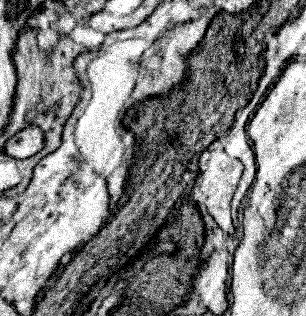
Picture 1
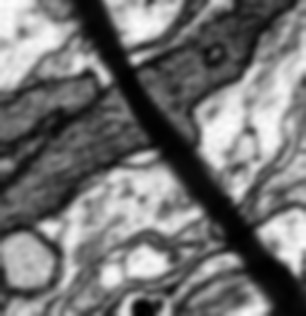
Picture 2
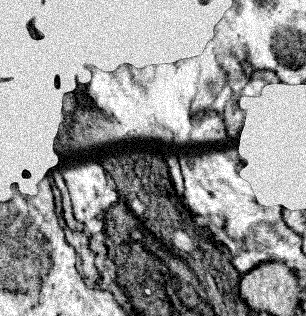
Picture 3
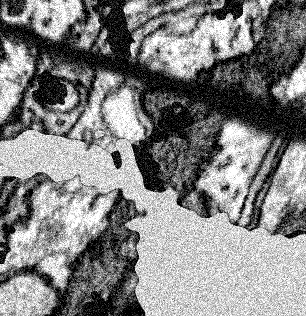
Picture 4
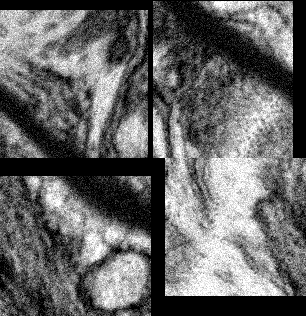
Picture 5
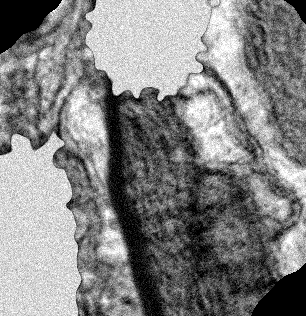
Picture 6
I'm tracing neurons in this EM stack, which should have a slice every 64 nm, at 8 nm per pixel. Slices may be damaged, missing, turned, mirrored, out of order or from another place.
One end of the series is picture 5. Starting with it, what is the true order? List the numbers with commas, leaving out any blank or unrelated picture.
5, 2, 3, 4, 6, 1

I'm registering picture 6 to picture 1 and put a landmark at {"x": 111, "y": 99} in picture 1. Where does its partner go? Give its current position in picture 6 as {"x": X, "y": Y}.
{"x": 101, "y": 148}

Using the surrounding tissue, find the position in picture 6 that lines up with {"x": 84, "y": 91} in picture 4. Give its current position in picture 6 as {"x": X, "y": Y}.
{"x": 92, "y": 191}

